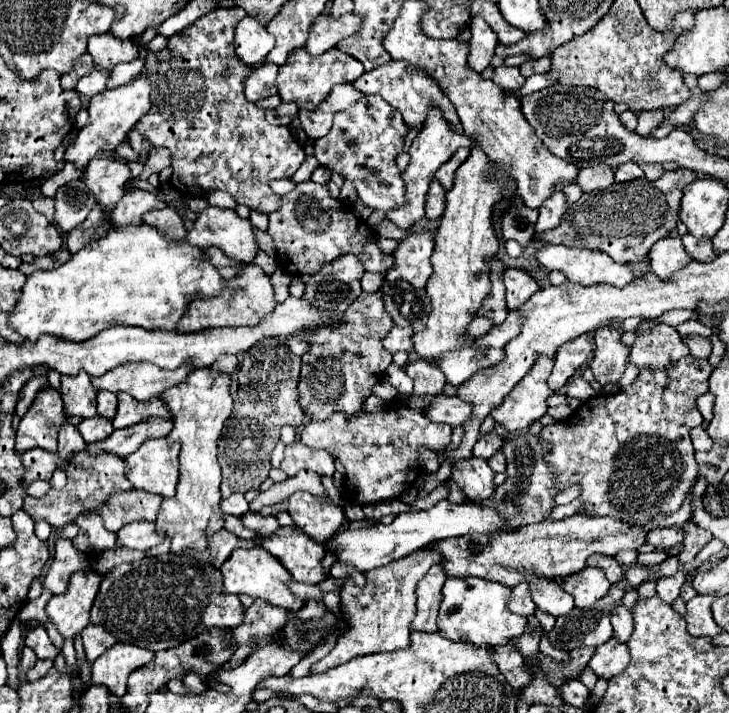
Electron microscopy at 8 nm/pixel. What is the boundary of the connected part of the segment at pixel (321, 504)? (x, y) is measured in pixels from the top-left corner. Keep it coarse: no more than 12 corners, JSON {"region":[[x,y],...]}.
{"region":[[297,491],[287,511],[325,543],[345,521],[331,499]]}

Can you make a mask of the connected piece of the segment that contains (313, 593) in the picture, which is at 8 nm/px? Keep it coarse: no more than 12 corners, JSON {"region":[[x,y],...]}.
{"region":[[289,581],[291,589],[303,603],[309,599],[323,601],[319,585]]}

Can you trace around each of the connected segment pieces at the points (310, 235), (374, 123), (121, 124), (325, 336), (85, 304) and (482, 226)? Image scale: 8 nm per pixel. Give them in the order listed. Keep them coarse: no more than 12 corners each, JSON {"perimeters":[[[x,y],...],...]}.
{"perimeters":[[[299,183],[267,233],[291,275],[355,253],[367,271],[393,261],[327,185]],[[369,95],[315,141],[367,207],[407,203],[395,165],[407,125]],[[169,49],[147,51],[129,83],[89,103],[89,123],[67,147],[77,167],[107,149],[149,113],[151,75]],[[361,293],[341,329],[305,337],[299,395],[311,419],[355,415],[383,379],[393,327]],[[111,229],[29,275],[11,327],[173,331],[227,285],[203,249]],[[477,143],[439,219],[415,351],[489,347],[467,327],[491,291],[503,199]]]}

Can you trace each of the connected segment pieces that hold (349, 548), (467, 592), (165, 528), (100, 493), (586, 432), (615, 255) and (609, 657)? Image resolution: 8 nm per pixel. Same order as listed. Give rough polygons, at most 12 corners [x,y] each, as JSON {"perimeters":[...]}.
{"perimeters":[[[439,501],[389,525],[345,529],[329,549],[361,573],[423,545],[503,531],[503,513]],[[447,579],[437,625],[449,639],[497,647],[527,619],[511,587]],[[193,371],[167,389],[181,443],[175,497],[157,529],[171,553],[223,527],[217,441],[229,377]],[[85,453],[61,467],[67,485],[25,497],[33,521],[65,527],[131,489],[123,457]],[[711,367],[643,369],[543,427],[579,513],[645,527],[699,473]],[[687,169],[583,193],[545,243],[643,261],[675,229]],[[625,643],[597,647],[589,667],[597,677],[613,677],[629,663]]]}

